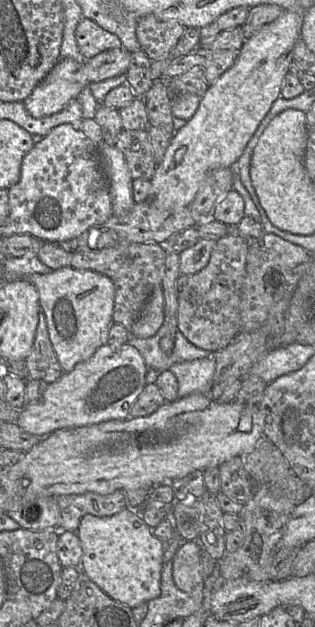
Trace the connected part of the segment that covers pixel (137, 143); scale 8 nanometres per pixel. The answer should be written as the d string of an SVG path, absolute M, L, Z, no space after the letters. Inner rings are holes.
M123 129L117 137L115 146L123 153L133 180L151 180L156 162L147 130Z

